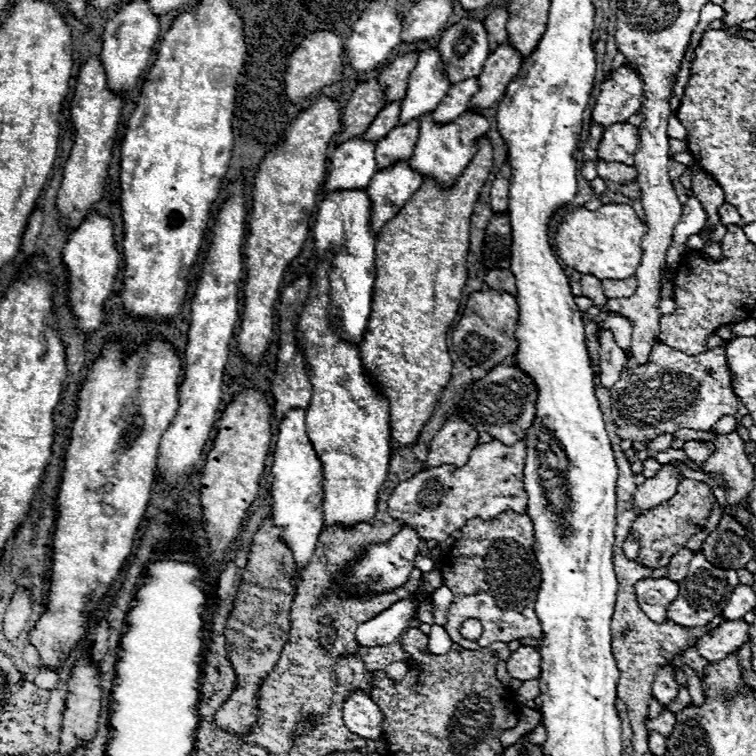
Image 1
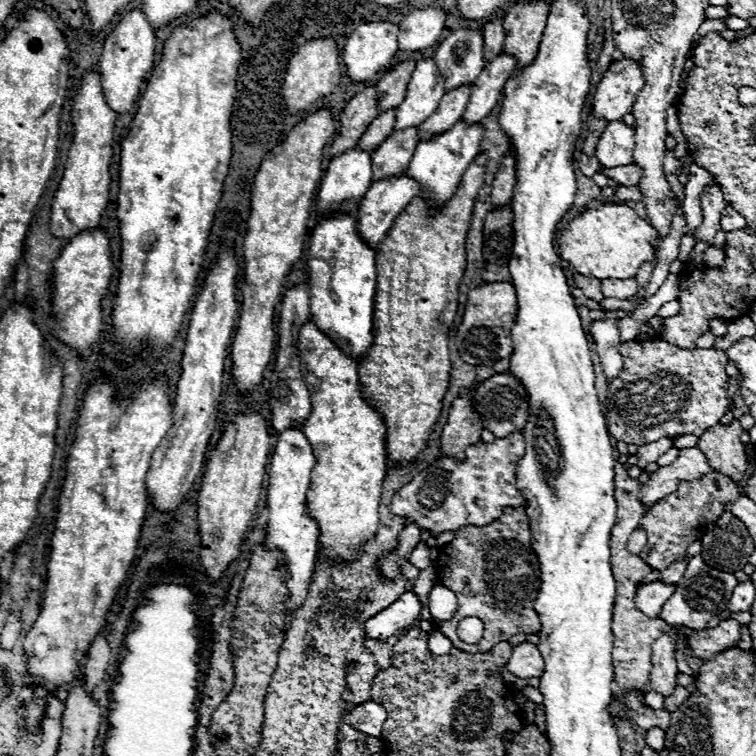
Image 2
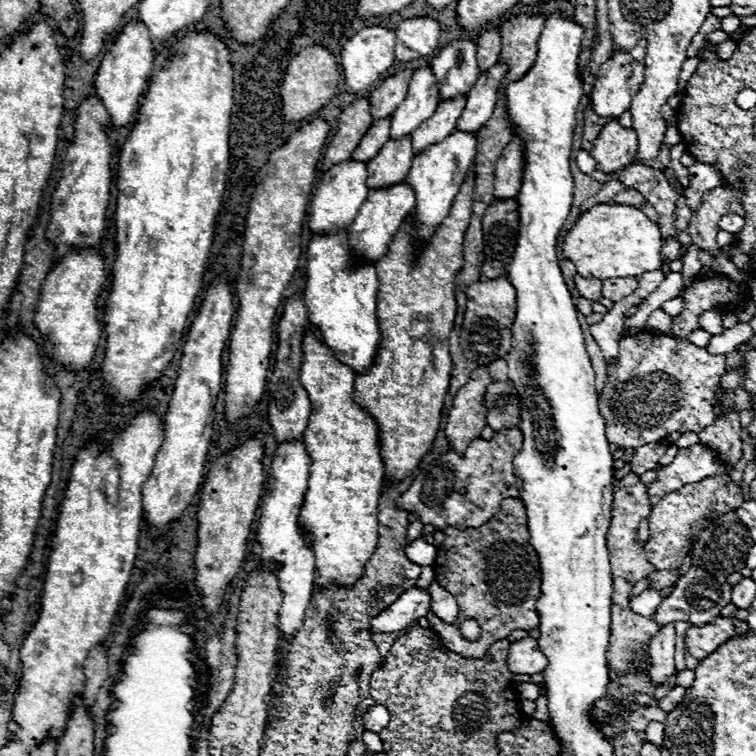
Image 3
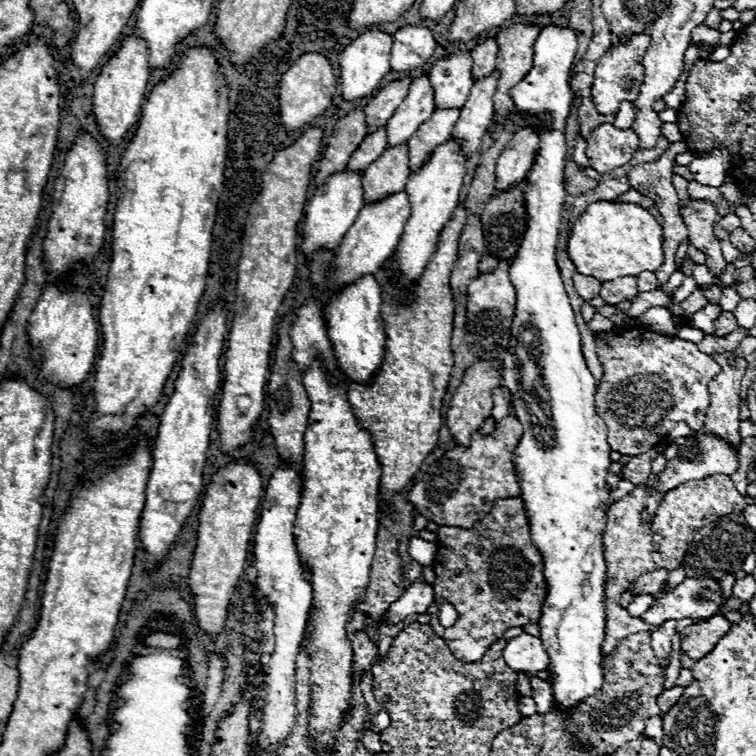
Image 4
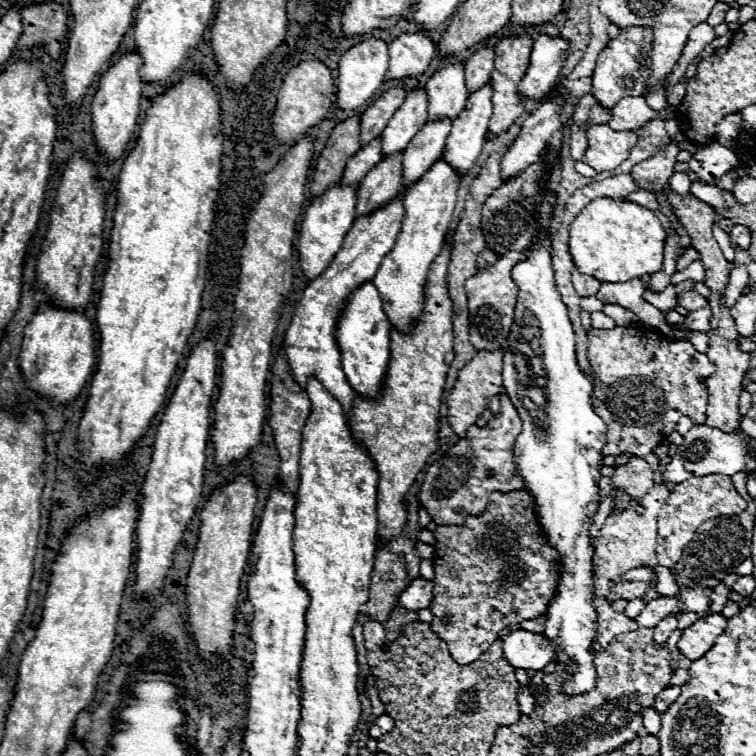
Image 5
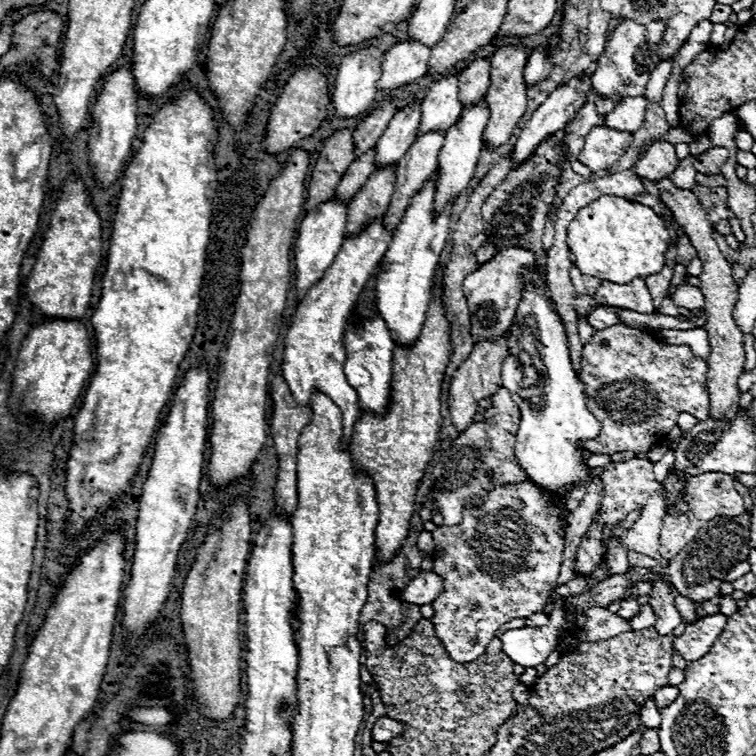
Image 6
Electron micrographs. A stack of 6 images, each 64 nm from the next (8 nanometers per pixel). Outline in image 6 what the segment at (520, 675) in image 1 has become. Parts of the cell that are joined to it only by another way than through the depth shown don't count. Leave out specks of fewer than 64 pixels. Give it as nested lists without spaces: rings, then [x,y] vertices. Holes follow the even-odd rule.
[[[558,610],[548,614],[548,624],[540,628],[524,626],[508,630],[500,636],[504,654],[514,660],[516,664],[522,664],[524,668],[534,668],[538,664],[544,664],[550,652],[556,650],[558,634],[564,624],[564,618]]]

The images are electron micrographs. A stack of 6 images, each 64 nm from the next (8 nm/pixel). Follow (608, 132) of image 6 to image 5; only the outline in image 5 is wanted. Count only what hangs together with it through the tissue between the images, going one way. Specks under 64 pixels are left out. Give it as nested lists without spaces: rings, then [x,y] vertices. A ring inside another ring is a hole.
[[[608,124],[590,126],[586,136],[588,148],[582,162],[592,166],[596,172],[614,170],[616,166],[620,166],[638,140],[634,132],[616,132]]]

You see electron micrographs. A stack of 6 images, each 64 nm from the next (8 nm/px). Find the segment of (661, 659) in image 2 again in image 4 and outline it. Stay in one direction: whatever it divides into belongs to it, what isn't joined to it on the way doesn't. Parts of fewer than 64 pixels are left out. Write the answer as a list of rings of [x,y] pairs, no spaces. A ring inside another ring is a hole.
[[[668,620],[668,624],[660,624],[660,628],[656,628],[652,632],[652,650],[658,658],[662,658],[666,664],[668,664],[668,658],[670,658],[670,640],[676,632],[676,620]]]

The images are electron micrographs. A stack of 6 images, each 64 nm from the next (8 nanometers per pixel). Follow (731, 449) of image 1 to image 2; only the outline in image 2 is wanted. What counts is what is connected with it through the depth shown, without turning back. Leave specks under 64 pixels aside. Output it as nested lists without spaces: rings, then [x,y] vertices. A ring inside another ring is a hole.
[[[734,418],[728,426],[716,424],[708,428],[708,432],[700,434],[698,446],[708,456],[710,466],[716,472],[730,476],[736,484],[742,480],[742,474],[748,466],[748,458],[744,452],[744,444],[740,440],[742,434],[740,422]]]

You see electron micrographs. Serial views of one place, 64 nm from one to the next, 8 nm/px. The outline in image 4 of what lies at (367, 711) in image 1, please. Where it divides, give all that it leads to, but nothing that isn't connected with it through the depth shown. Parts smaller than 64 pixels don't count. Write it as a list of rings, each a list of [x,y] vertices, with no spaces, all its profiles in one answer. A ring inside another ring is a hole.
[[[380,710],[380,712],[378,712],[378,714],[368,722],[368,726],[370,726],[372,732],[380,734],[384,728],[390,726],[390,716],[388,716],[388,712],[386,712],[386,710]]]

